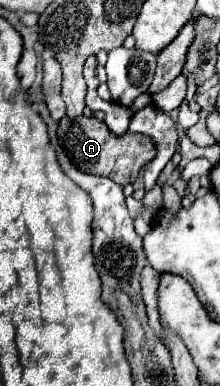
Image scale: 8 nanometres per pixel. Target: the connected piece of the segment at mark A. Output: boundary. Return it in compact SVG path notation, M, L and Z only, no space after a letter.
M64 117L58 123L58 137L60 137L66 153L70 153L70 161L80 171L104 175L118 185L132 183L138 177L140 169L154 157L154 145L146 135L128 131L128 133L118 137L118 135L110 133L106 123L98 121L96 117L92 117L92 119L80 117L76 121L68 121L68 117Z

